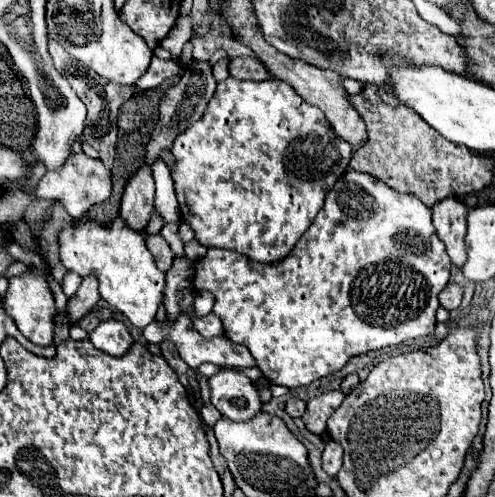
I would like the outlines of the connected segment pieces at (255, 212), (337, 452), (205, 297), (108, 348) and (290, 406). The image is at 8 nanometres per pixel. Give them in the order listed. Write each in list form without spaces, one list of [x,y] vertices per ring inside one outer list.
[[[227,78],[223,82],[217,82],[217,90],[213,94],[213,98],[207,104],[207,110],[203,114],[201,120],[197,120],[191,128],[187,128],[187,132],[183,132],[183,136],[177,136],[171,152],[175,154],[175,168],[171,172],[173,182],[175,182],[175,194],[181,206],[181,212],[187,216],[187,220],[191,222],[191,228],[195,230],[195,238],[207,246],[207,248],[225,248],[225,250],[235,250],[243,256],[247,256],[253,262],[263,262],[263,264],[273,264],[283,260],[297,244],[297,240],[303,236],[303,232],[311,226],[311,222],[315,220],[317,212],[323,206],[325,196],[329,194],[329,190],[333,188],[333,184],[343,176],[343,172],[349,166],[351,160],[351,146],[333,134],[325,114],[317,108],[307,104],[287,82],[283,80],[263,80],[263,82],[245,82],[245,80],[237,80],[237,78]]]
[[[331,438],[327,440],[325,444],[325,450],[323,450],[323,470],[329,474],[329,476],[337,476],[337,472],[341,470],[341,456],[343,456],[343,448],[339,448],[339,444],[335,444]]]
[[[201,290],[199,294],[197,294],[197,298],[195,298],[195,312],[199,312],[199,316],[203,314],[209,314],[211,310],[213,310],[213,302],[215,302],[215,298],[213,298],[213,294],[211,292],[207,292],[207,290]]]
[[[119,320],[101,322],[93,332],[89,332],[89,340],[95,344],[95,348],[111,356],[123,356],[133,344],[131,332]]]
[[[289,398],[289,400],[285,402],[285,412],[287,412],[291,418],[301,418],[303,412],[305,412],[305,408],[307,408],[307,404],[305,404],[303,400],[299,400],[299,398]]]

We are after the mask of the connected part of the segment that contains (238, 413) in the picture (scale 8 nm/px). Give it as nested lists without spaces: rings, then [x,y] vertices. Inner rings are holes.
[[[221,368],[209,380],[211,404],[229,420],[249,420],[261,410],[261,398],[253,382],[233,370]]]

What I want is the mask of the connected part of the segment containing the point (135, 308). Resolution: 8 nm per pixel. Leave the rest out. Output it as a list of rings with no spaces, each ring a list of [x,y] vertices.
[[[121,218],[103,226],[87,220],[77,226],[67,226],[59,236],[59,244],[61,262],[65,268],[77,272],[79,276],[97,274],[101,298],[125,314],[133,326],[145,328],[155,320],[155,314],[163,302],[165,272],[157,268],[155,258],[147,252],[145,240],[139,232],[131,232]]]

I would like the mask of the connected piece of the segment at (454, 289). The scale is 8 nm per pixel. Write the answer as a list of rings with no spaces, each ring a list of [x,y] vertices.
[[[449,282],[449,284],[441,290],[441,294],[439,294],[441,306],[447,308],[447,310],[455,310],[455,308],[459,308],[461,298],[463,298],[463,288],[457,286],[457,284],[451,284],[451,282]]]

